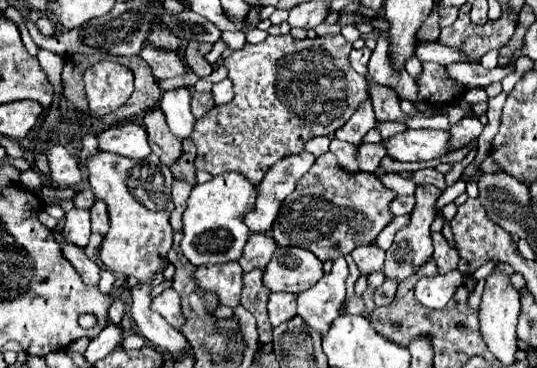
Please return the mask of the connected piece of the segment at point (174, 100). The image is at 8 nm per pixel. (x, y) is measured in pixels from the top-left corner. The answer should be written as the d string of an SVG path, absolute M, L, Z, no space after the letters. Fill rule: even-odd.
M174 89L174 91L166 91L160 99L160 109L166 115L166 123L172 131L172 135L176 135L176 139L184 141L192 137L192 127L196 123L192 111L190 111L190 93L188 89Z

